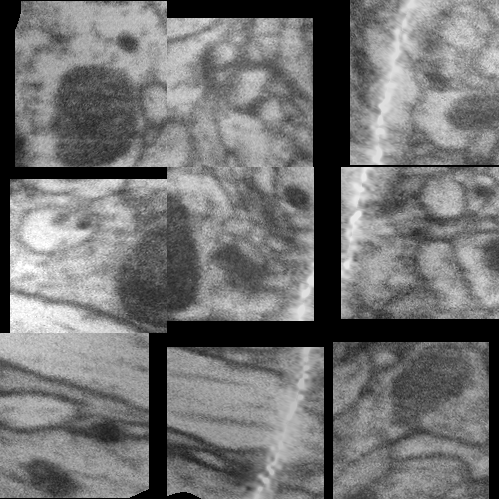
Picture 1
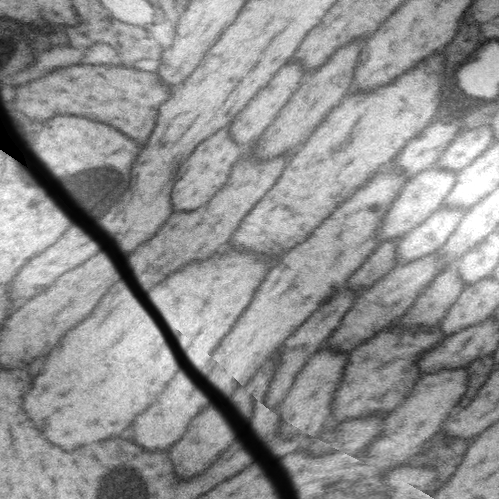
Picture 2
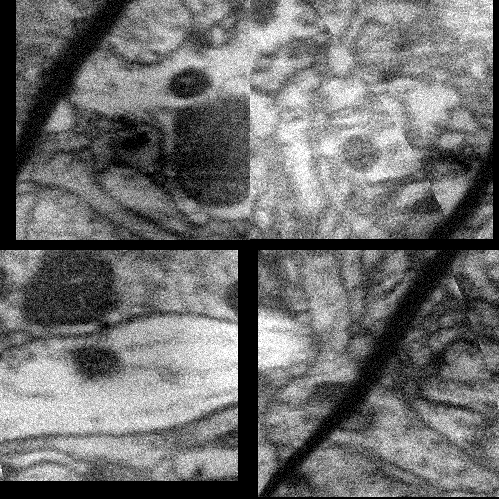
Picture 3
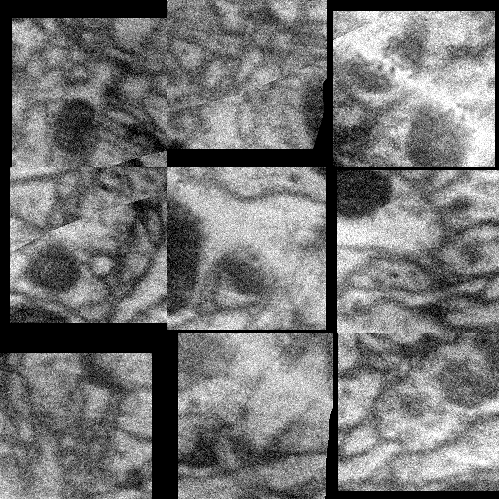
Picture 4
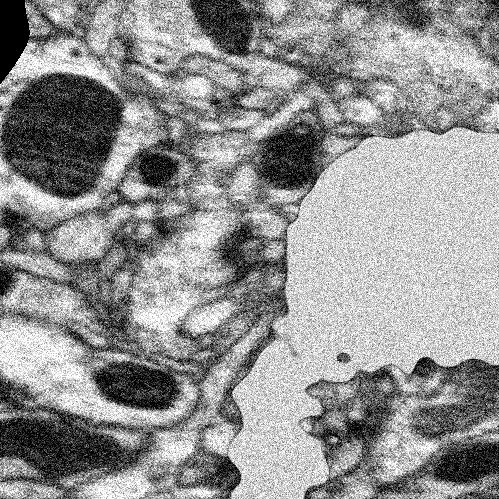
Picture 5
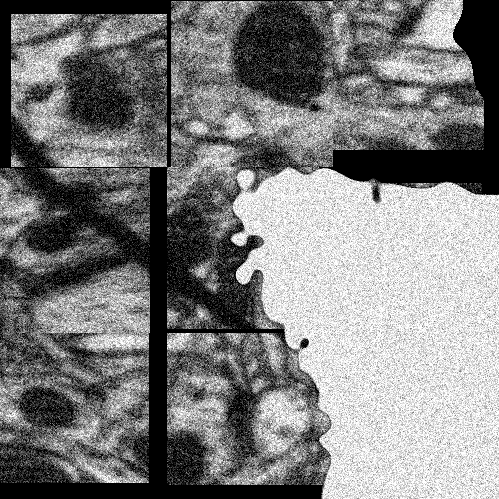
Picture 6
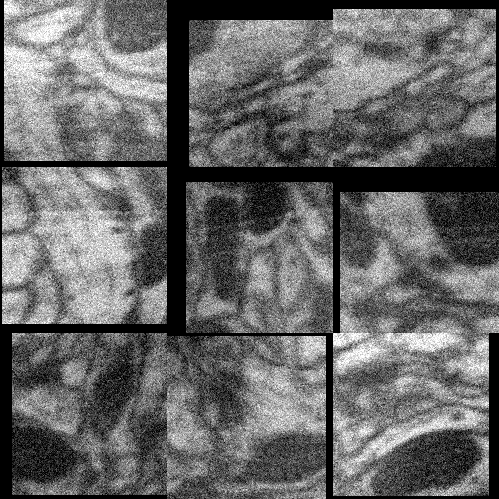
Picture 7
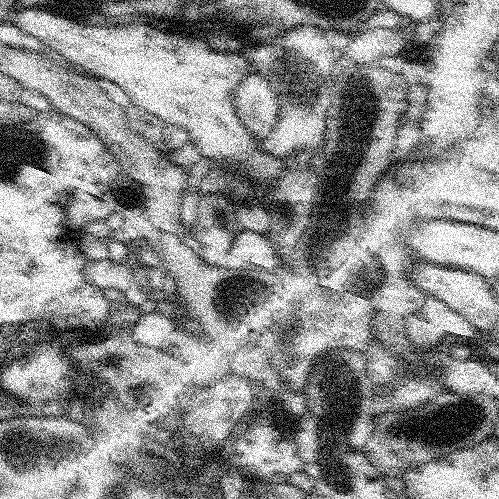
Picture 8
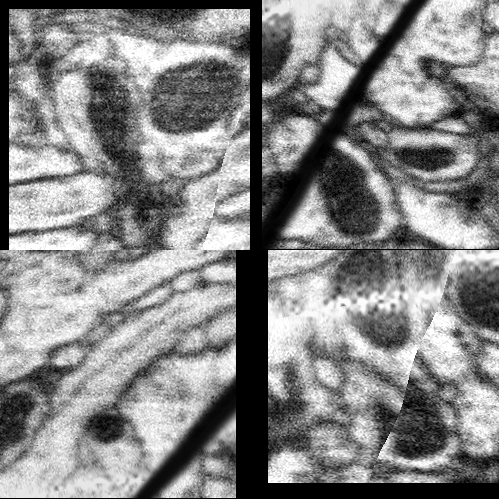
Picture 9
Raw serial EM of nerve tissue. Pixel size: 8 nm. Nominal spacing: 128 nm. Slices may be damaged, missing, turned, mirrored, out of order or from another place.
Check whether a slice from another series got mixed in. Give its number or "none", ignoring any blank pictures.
2

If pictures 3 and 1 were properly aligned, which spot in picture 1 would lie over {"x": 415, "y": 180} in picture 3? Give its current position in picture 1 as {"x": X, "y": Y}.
{"x": 404, "y": 137}

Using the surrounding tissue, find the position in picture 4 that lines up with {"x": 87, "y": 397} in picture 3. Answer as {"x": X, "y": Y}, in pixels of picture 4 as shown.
{"x": 361, "y": 224}

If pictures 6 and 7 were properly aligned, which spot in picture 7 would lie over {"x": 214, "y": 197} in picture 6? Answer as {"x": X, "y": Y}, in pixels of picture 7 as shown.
{"x": 238, "y": 162}

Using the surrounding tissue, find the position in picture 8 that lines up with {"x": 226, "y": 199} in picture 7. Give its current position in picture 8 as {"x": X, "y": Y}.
{"x": 286, "y": 173}

